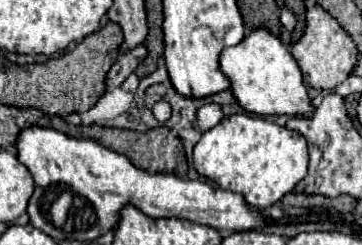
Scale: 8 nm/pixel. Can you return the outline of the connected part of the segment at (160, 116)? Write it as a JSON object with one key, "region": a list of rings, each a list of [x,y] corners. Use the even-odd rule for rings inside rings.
{"region":[[[157,101],[151,111],[153,111],[153,115],[155,115],[155,119],[157,119],[159,123],[165,123],[165,121],[171,117],[171,107],[169,107],[169,103],[165,103],[165,101]]]}

